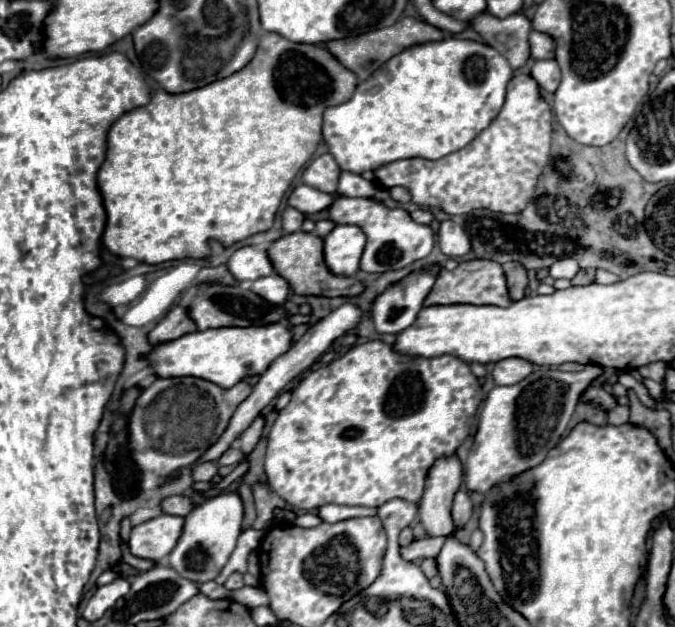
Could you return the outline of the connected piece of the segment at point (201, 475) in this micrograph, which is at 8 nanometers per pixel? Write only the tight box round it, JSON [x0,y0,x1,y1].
[193,463,217,481]

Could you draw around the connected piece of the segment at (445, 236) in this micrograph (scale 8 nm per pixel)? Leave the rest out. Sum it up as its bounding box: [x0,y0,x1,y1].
[437,219,471,257]

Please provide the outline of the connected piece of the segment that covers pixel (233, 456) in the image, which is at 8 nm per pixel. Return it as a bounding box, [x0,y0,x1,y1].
[219,449,245,465]

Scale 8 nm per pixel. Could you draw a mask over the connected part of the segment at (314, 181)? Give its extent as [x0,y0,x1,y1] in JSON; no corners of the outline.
[303,153,341,193]

